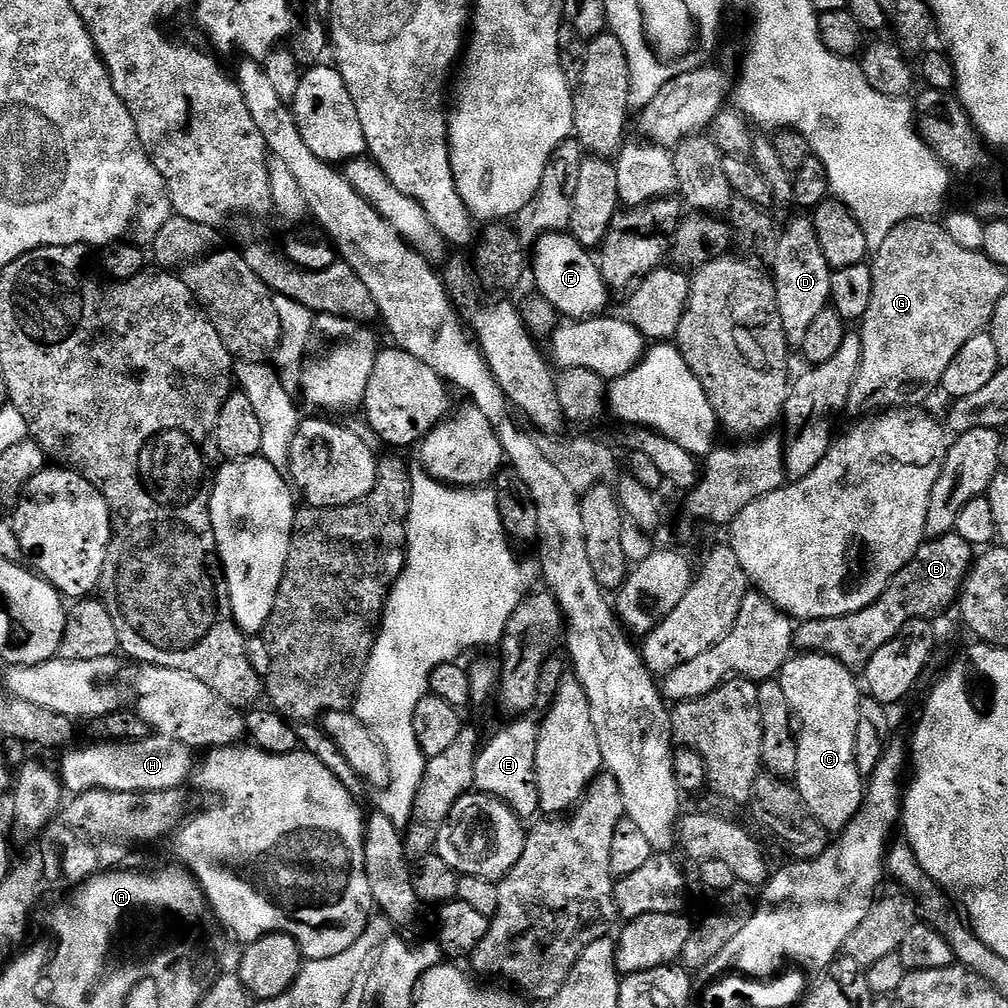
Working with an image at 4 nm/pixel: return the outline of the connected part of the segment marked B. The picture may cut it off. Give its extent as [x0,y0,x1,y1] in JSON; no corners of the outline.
[794,534,974,670]

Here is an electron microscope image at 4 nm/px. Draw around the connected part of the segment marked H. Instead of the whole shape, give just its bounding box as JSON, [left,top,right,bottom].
[58,734,194,794]

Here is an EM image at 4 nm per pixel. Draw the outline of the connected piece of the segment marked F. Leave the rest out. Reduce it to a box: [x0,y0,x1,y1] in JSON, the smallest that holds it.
[530,232,610,321]

